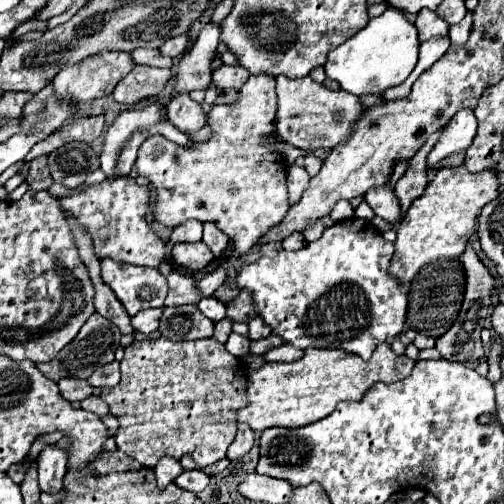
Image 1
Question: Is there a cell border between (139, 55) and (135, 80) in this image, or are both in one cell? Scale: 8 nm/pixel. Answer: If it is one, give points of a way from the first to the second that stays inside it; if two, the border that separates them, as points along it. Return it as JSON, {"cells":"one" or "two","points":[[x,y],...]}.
{"cells":"two","points":[[135,65],[149,65],[150,67],[171,69]]}

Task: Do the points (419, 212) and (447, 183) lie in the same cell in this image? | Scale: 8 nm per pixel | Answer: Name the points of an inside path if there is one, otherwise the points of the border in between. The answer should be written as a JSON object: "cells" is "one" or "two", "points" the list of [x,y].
{"cells":"one","points":[[438,199]]}

